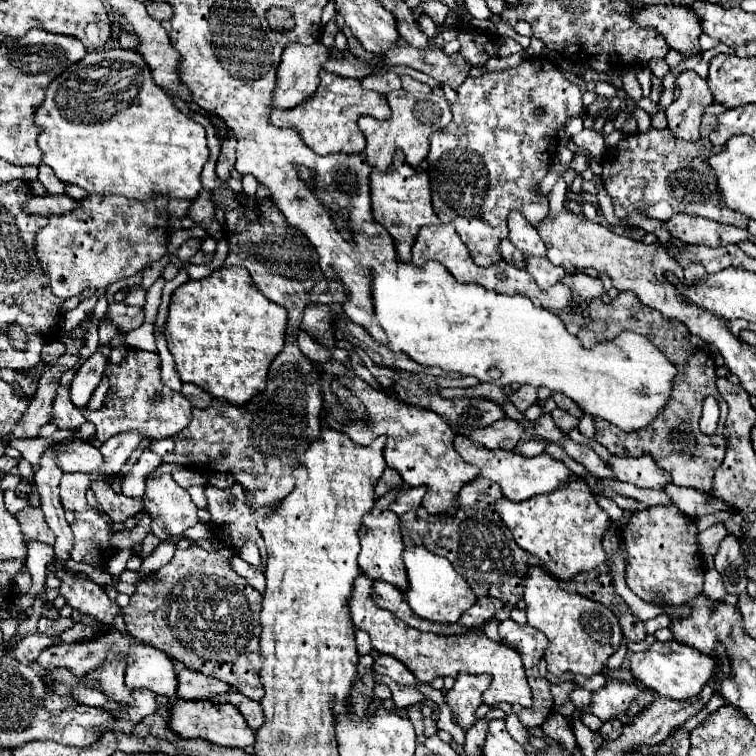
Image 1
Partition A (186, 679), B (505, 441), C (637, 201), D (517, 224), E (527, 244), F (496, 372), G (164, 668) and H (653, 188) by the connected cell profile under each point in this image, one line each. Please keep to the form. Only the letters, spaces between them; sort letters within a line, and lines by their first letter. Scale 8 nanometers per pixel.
A
B
C H
D E
F
G

